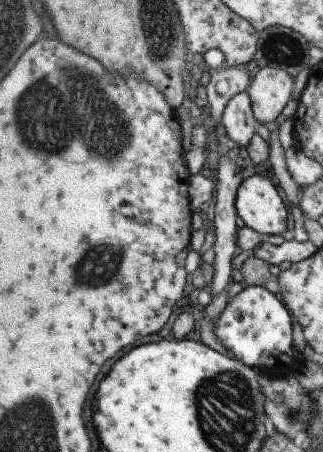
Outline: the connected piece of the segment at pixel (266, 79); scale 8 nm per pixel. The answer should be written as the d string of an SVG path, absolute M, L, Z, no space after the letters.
M265 66L250 81L249 99L255 119L271 124L292 102L294 79L281 68Z

